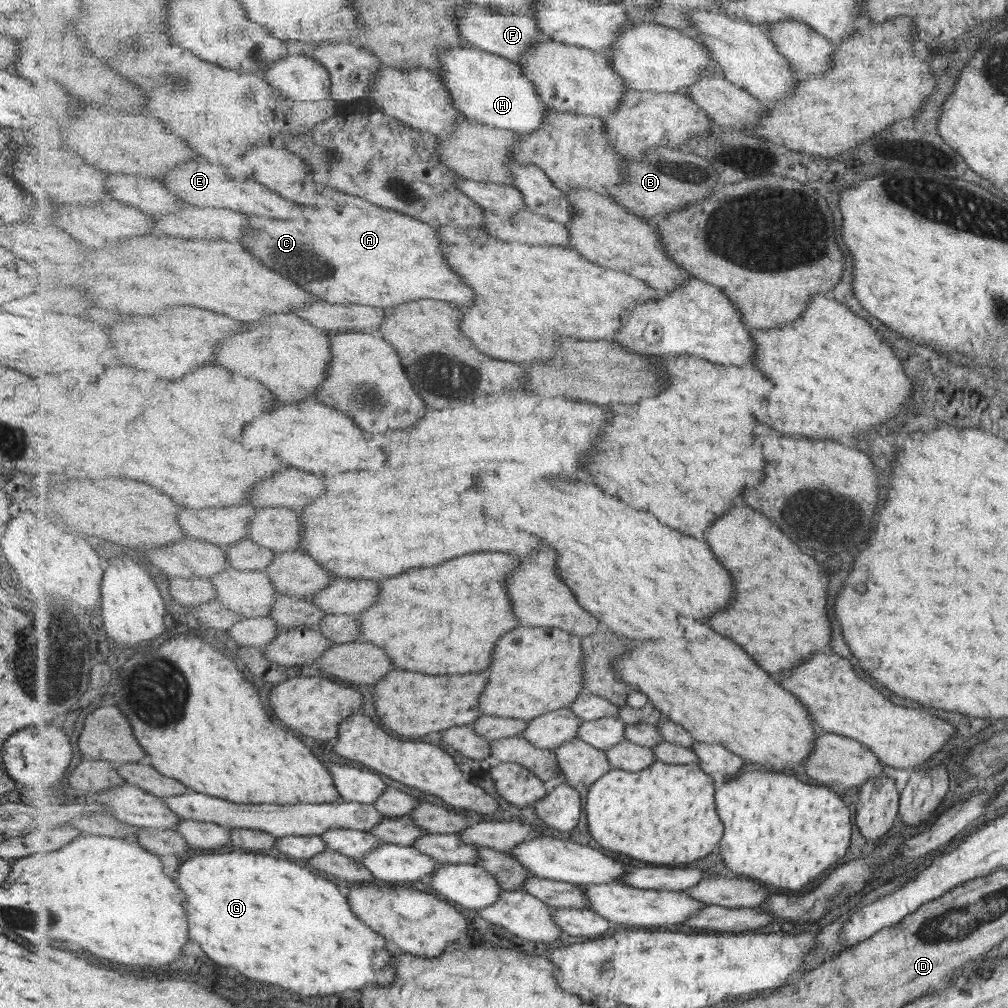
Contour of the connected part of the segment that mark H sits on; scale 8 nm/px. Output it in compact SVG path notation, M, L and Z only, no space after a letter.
M471 45L446 48L440 59L442 60L442 72L439 76L446 84L446 90L450 92L456 107L464 114L465 118L495 128L515 131L519 135L536 132L544 126L546 110L551 108L540 95L536 84L524 75L519 63Z

